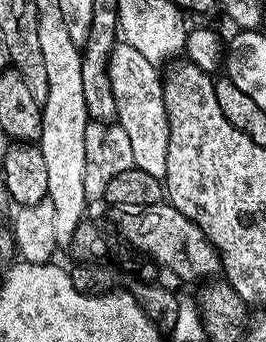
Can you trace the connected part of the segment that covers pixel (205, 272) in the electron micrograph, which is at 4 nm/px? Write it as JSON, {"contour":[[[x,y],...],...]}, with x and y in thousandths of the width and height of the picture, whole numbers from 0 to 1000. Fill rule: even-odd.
{"contour":[[[632,594],[553,599],[538,611],[440,617],[425,646],[455,678],[451,702],[489,731],[549,740],[590,775],[639,787],[680,822],[771,827],[835,795],[831,743],[778,699],[778,687],[718,640]],[[500,725],[500,728],[496,728]]]}

